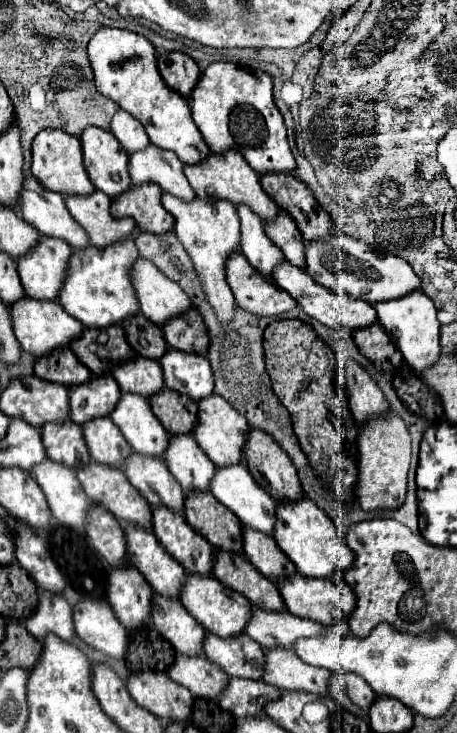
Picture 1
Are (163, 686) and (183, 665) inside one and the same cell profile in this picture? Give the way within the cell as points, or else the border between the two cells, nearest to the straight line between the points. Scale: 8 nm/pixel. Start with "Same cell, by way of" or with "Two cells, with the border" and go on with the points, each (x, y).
Two cells, with the border (167, 673), (168, 676), (175, 683), (178, 682), (179, 685), (185, 686), (188, 690), (190, 690), (190, 692), (195, 697)

